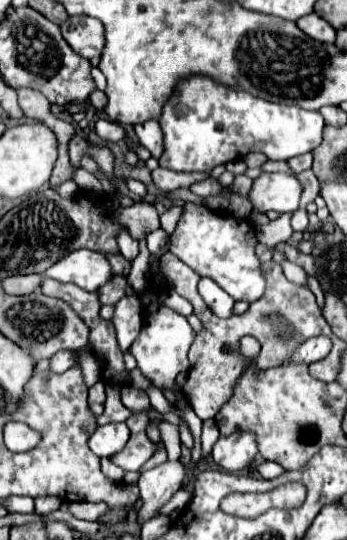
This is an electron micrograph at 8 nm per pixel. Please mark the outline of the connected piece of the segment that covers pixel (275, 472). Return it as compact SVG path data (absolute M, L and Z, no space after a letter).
M265 461L257 468L262 478L269 480L281 475L285 470L275 462Z

